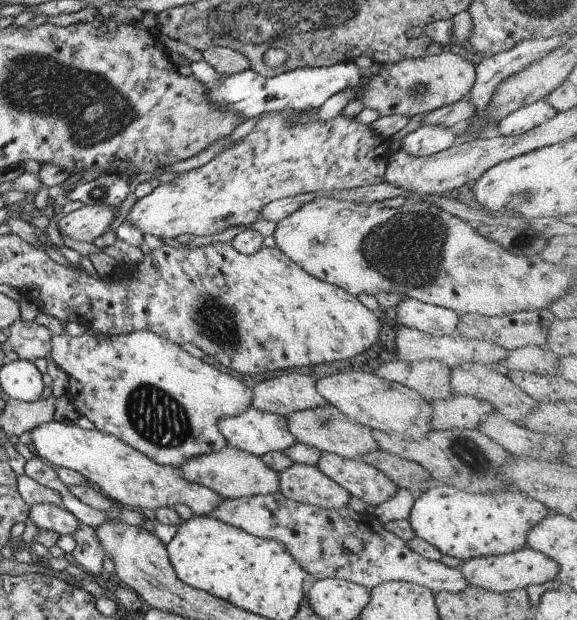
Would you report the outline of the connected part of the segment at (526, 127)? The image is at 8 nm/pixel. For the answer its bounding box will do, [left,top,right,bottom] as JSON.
[499,98,557,137]

